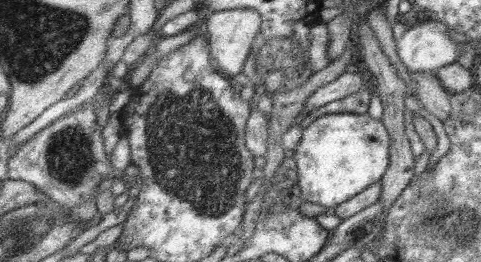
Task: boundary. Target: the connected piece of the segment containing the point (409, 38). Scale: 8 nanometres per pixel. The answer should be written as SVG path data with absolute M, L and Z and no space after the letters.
M433 17L427 23L412 21L402 37L396 39L397 56L410 72L436 71L454 63L461 45L452 41L448 31L444 22Z

